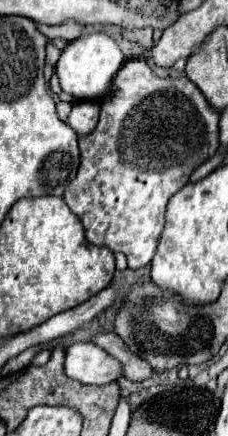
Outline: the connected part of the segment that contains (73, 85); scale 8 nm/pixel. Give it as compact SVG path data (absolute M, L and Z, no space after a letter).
M92 32L66 44L66 48L60 52L56 74L62 90L70 92L76 100L102 100L110 92L112 80L116 72L122 68L122 64L124 54L118 48L118 44L104 32Z

